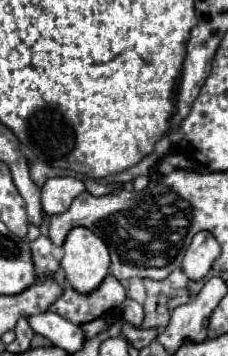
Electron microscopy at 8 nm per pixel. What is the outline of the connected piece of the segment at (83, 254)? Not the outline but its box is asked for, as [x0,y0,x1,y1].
[61,228,109,294]

